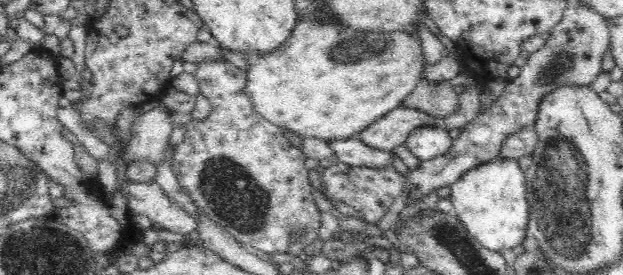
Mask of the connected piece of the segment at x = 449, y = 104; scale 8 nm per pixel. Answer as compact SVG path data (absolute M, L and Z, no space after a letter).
M422 78L408 97L400 103L402 108L411 108L420 112L447 117L459 108L458 97L448 83L427 81Z

